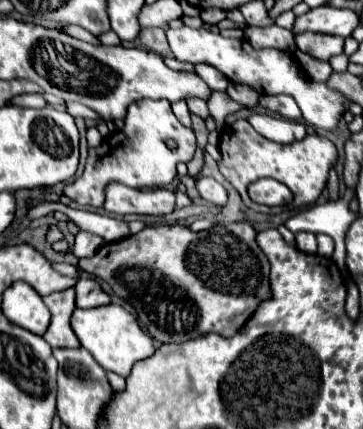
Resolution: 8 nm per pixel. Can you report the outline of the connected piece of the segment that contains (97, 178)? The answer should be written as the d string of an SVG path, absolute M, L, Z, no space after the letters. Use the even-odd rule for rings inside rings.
M136 101L128 107L128 115L124 121L122 133L108 135L98 149L88 149L88 159L84 173L74 183L64 187L64 195L78 205L92 205L102 207L104 203L104 187L108 181L120 181L136 189L154 189L170 185L178 173L176 165L180 161L188 163L196 151L196 137L194 131L184 127L176 115L172 113L172 103L162 101ZM168 139L176 141L176 147L170 149L166 145Z

